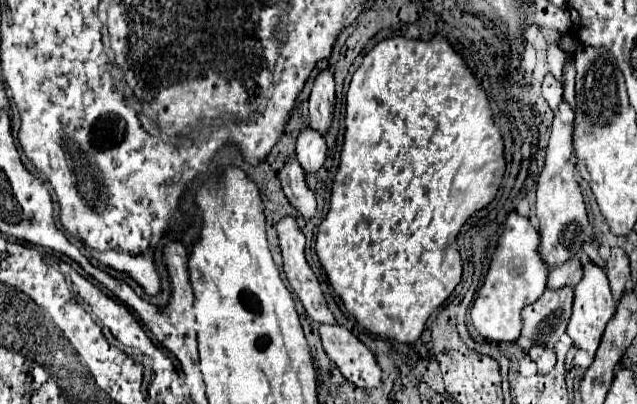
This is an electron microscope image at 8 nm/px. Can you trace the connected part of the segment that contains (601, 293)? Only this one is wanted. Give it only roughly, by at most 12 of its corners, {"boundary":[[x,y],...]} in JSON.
{"boundary":[[583,259],[567,335],[595,355],[617,303],[599,265]]}

